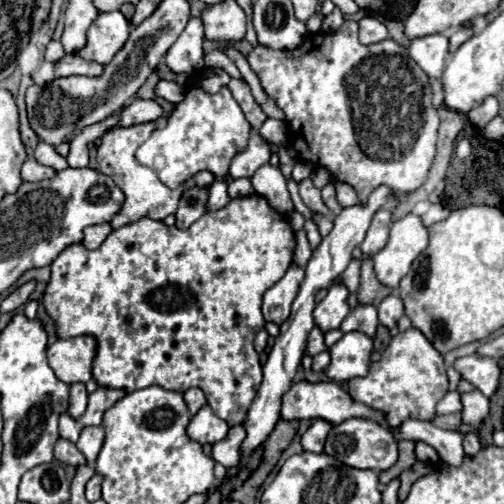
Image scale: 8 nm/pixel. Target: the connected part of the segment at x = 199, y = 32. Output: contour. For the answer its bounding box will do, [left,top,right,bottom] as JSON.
[166,17,204,73]

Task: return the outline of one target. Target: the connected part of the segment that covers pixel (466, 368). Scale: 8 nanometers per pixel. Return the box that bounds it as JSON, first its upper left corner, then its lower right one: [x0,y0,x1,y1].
[454,355,500,397]

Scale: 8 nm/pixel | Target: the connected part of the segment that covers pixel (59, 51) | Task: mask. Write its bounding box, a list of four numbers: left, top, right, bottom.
[46,41,64,63]

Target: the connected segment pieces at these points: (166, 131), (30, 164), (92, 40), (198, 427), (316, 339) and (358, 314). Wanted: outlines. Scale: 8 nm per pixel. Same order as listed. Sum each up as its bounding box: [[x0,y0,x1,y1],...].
[[136,79,250,189],[22,157,56,181],[82,11,130,65],[188,405,228,445],[306,327,326,355],[340,305,378,337]]

